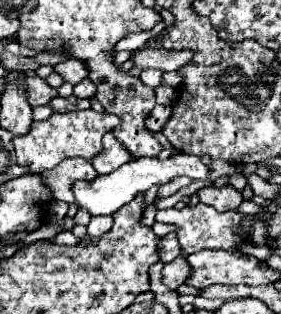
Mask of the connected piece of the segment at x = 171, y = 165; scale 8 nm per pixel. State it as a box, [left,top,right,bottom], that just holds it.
[72,153,210,217]

